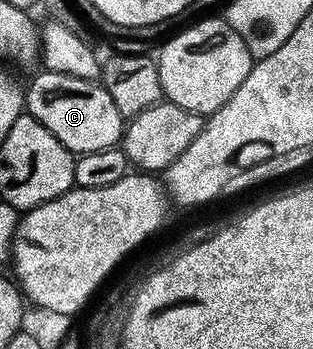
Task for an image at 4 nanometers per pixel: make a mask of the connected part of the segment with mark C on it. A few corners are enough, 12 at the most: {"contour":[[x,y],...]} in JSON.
{"contour":[[41,69],[26,110],[73,156],[120,146],[126,119],[96,80]]}

